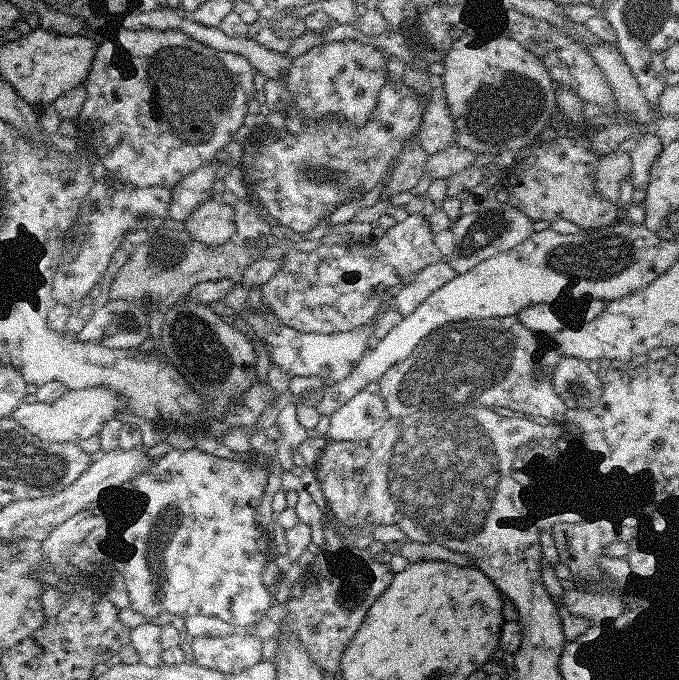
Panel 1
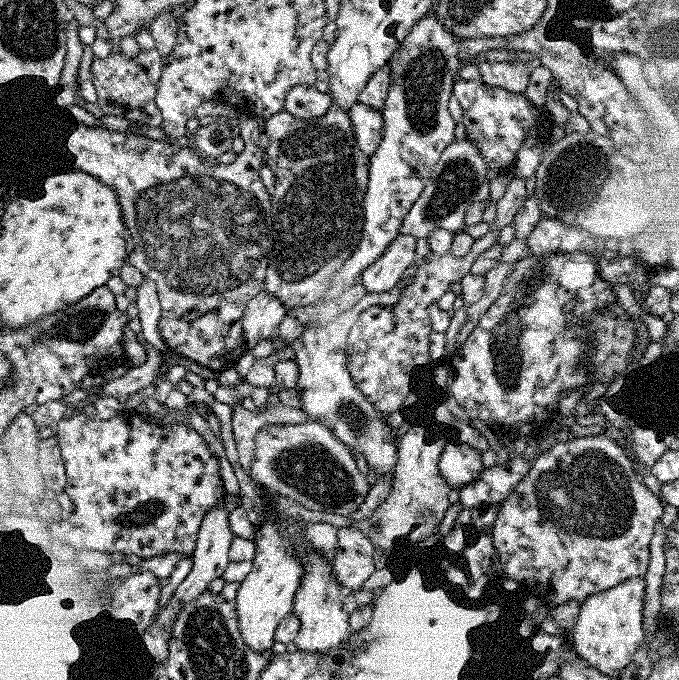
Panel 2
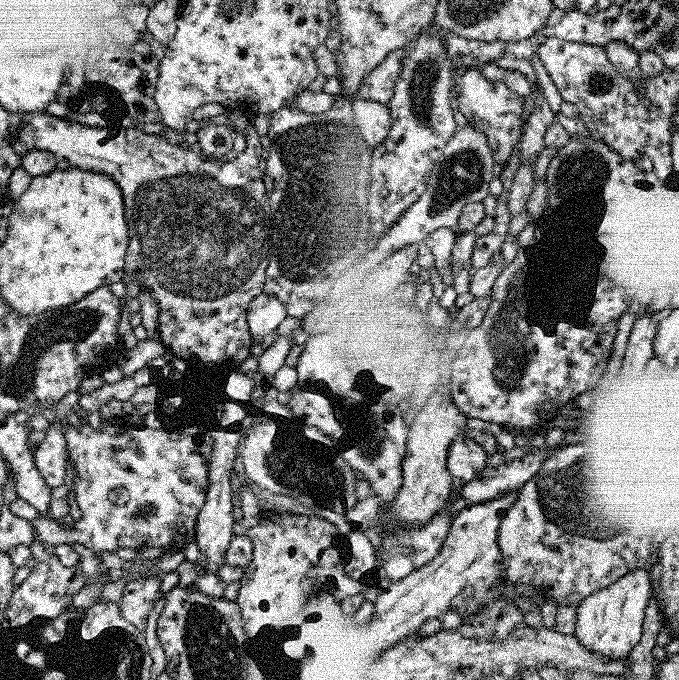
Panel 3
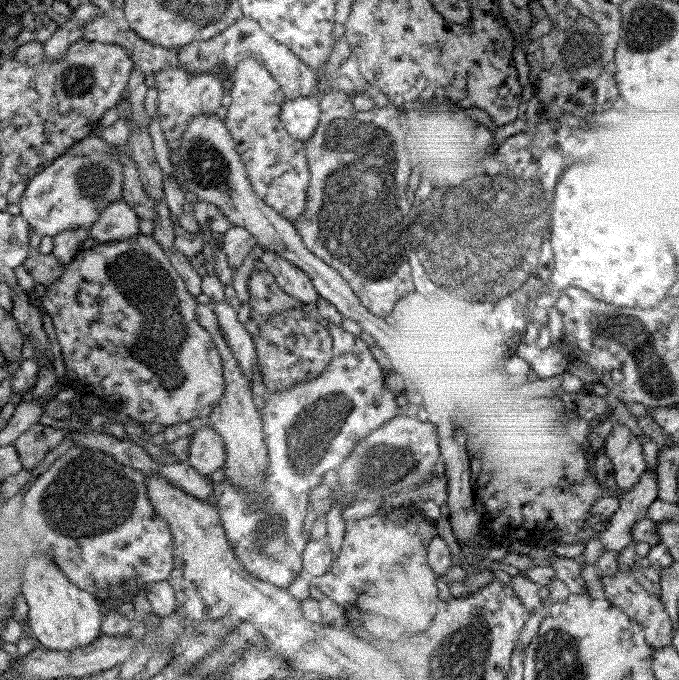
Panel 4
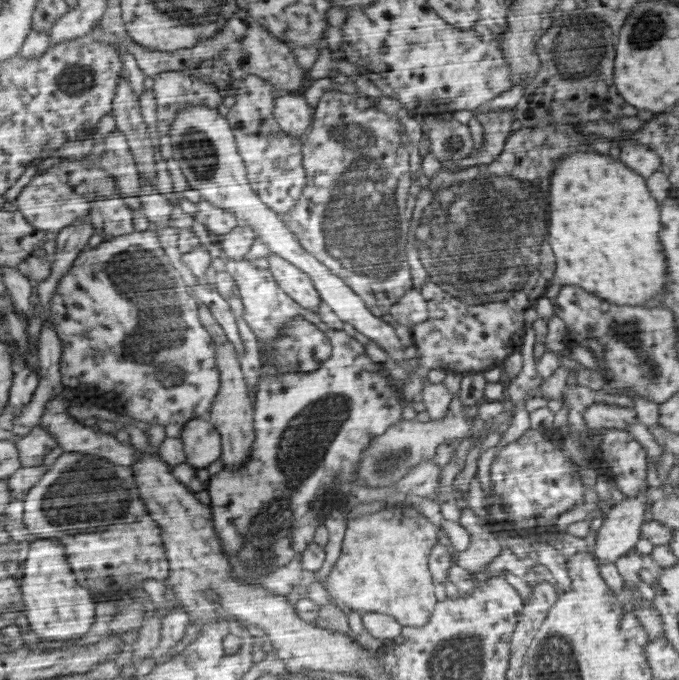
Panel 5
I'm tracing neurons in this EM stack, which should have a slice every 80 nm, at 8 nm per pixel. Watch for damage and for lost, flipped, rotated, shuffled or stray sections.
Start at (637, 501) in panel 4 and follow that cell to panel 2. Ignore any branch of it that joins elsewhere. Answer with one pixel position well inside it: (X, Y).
(20, 441)

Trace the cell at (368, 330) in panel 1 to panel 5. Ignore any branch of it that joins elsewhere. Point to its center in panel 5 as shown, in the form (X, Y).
(310, 428)

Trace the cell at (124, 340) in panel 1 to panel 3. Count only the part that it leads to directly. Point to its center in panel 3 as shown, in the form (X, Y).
(358, 557)

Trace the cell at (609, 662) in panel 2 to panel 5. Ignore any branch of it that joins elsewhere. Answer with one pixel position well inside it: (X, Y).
(55, 608)

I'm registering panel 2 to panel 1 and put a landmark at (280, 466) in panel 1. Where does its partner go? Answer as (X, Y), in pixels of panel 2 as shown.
(212, 398)

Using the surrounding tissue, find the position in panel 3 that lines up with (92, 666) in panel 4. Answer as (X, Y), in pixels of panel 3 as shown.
(586, 666)

